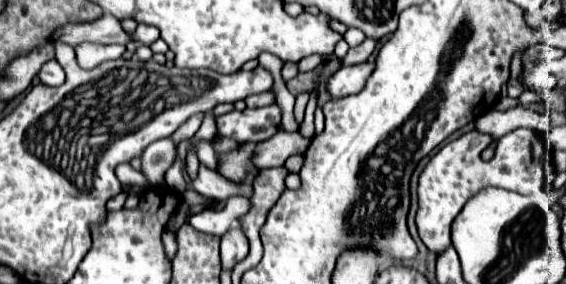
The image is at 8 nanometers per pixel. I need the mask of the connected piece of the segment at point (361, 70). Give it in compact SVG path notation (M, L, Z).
M372 61L350 65L350 67L340 67L326 81L326 91L330 93L332 99L342 99L342 97L348 97L348 95L356 95L364 87L366 77L372 73L372 69L374 69Z

